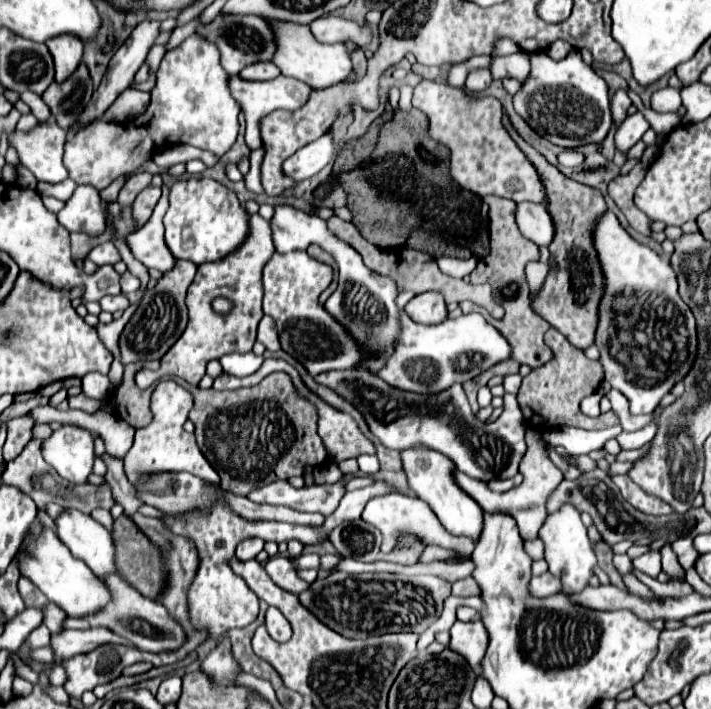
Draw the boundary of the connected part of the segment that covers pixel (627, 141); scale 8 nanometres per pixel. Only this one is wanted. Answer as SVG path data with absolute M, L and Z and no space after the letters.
M636 112L632 116L628 116L614 134L614 142L616 142L616 150L618 152L628 152L640 138L642 134L650 128L650 124L646 122L642 112Z

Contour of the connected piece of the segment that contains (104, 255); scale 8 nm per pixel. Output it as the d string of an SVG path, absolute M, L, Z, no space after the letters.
M102 242L98 246L94 246L88 254L88 258L96 264L96 266L104 266L104 264L116 264L120 260L120 254L116 250L116 246L112 242Z

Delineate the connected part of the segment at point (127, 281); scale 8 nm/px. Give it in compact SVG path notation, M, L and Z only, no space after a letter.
M124 272L122 274L122 292L124 294L128 294L128 292L134 292L134 290L138 290L140 288L140 280L134 276L134 274L130 274L130 272Z

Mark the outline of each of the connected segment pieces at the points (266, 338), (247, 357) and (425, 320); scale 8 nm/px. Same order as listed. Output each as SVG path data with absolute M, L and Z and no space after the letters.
M264 316L258 324L258 342L262 342L266 346L266 350L270 352L276 352L280 350L280 342L278 342L278 334L276 334L276 328L274 328L274 322L270 320L270 316Z
M248 352L248 354L226 354L220 358L224 372L230 376L238 376L238 378L250 376L254 370L258 370L262 366L262 362L264 362L264 358L256 356L252 352Z
M422 292L422 294L416 294L406 304L404 310L406 310L406 314L414 322L420 322L420 324L440 324L448 316L444 298L438 292Z

